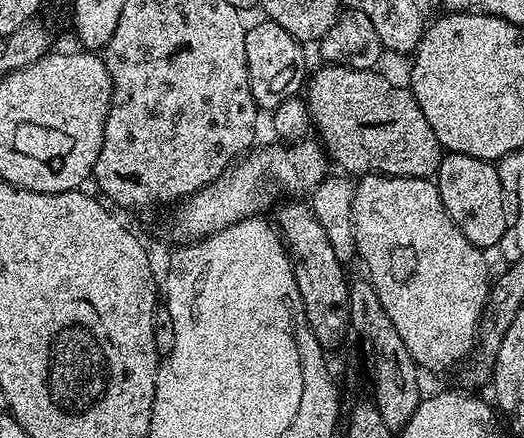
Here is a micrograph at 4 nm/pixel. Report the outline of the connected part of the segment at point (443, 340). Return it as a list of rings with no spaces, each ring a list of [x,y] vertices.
[[[365,174],[354,187],[357,258],[367,265],[366,277],[375,285],[385,316],[393,320],[393,328],[405,340],[405,348],[409,348],[409,356],[416,366],[424,371],[458,367],[476,349],[483,310],[491,297],[493,274],[487,271],[487,258],[483,255],[486,253],[465,240],[465,232],[453,224],[449,212],[445,212],[445,204],[441,204],[438,185],[431,178]]]

